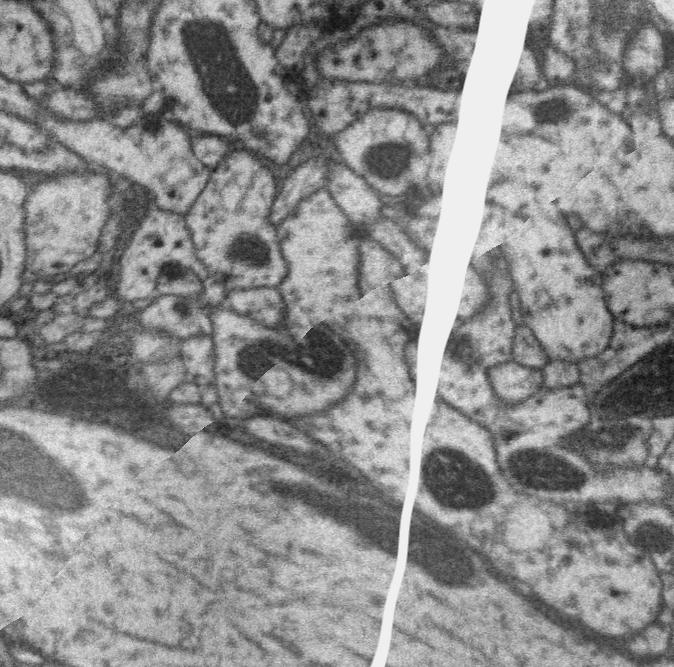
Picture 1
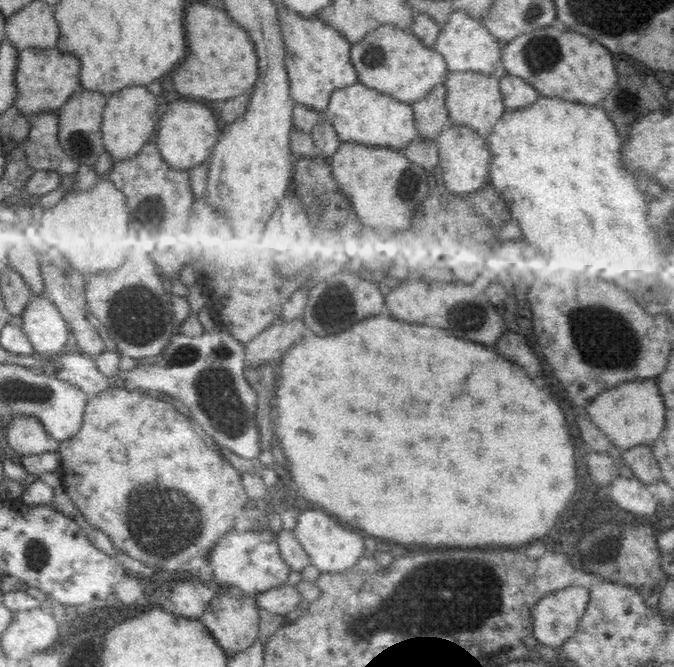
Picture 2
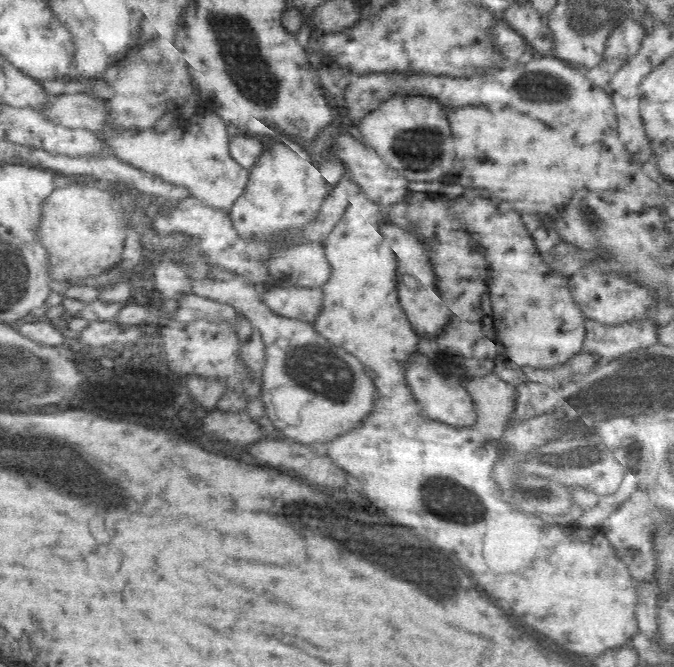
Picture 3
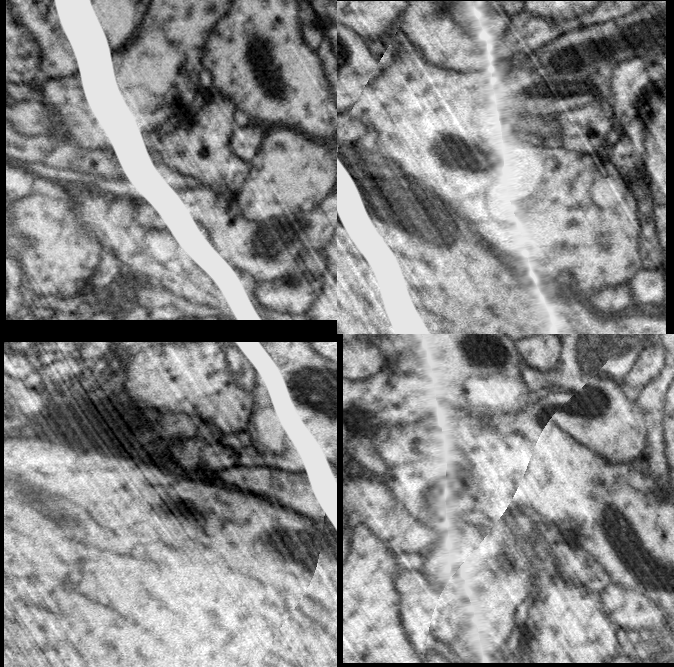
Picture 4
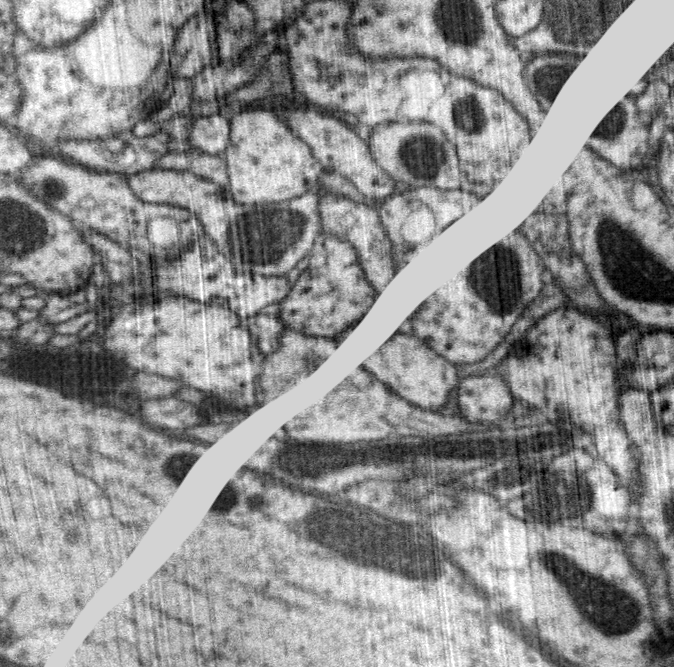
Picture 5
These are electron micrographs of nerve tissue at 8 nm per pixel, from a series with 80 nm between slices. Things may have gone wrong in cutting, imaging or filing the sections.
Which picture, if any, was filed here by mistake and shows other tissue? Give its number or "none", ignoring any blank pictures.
2

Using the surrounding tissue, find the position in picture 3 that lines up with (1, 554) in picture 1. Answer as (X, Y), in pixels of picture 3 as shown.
(41, 556)

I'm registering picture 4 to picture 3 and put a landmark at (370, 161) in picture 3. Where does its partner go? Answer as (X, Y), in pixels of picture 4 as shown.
(395, 511)

